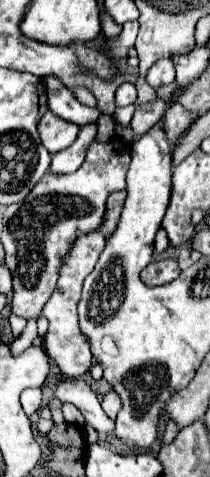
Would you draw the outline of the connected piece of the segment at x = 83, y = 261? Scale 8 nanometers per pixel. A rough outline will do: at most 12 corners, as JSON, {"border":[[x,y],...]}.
{"border":[[125,190],[107,200],[105,224],[79,236],[43,316],[45,352],[67,378],[93,364],[79,332],[83,280],[117,228]]}

